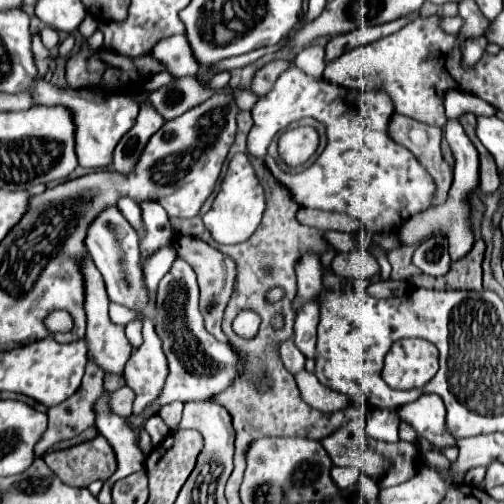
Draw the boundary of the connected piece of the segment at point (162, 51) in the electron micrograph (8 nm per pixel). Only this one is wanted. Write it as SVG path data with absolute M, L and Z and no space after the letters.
M174 35L166 37L166 41L160 41L152 55L160 59L170 75L176 77L186 77L186 75L196 75L200 71L198 61L194 61L194 53L190 49L190 43L186 41L186 35Z

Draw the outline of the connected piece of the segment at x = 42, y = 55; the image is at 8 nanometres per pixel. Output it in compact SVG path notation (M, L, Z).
M32 35L32 51L34 51L34 60L38 67L38 75L45 77L46 71L48 71L48 57L50 57L50 51L42 45L40 37L38 35Z

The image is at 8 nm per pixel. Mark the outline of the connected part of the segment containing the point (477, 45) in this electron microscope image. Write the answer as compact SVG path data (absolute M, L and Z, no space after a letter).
M476 37L476 39L470 39L470 41L466 41L466 45L462 47L462 53L464 53L464 63L466 65L474 65L480 57L482 57L482 53L484 53L484 49L486 49L486 39L482 39L482 37Z

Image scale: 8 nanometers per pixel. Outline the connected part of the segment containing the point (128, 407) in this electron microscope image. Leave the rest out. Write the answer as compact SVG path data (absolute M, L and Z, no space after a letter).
M128 387L121 388L121 392L114 391L110 395L110 407L116 409L118 415L132 415L132 403L134 403L134 392Z

